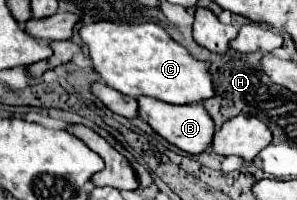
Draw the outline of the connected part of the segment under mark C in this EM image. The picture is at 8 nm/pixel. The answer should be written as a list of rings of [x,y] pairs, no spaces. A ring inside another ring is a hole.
[[[94,22],[80,28],[80,38],[88,46],[102,82],[126,96],[152,96],[168,104],[196,104],[216,94],[210,64],[196,60],[160,24]]]

